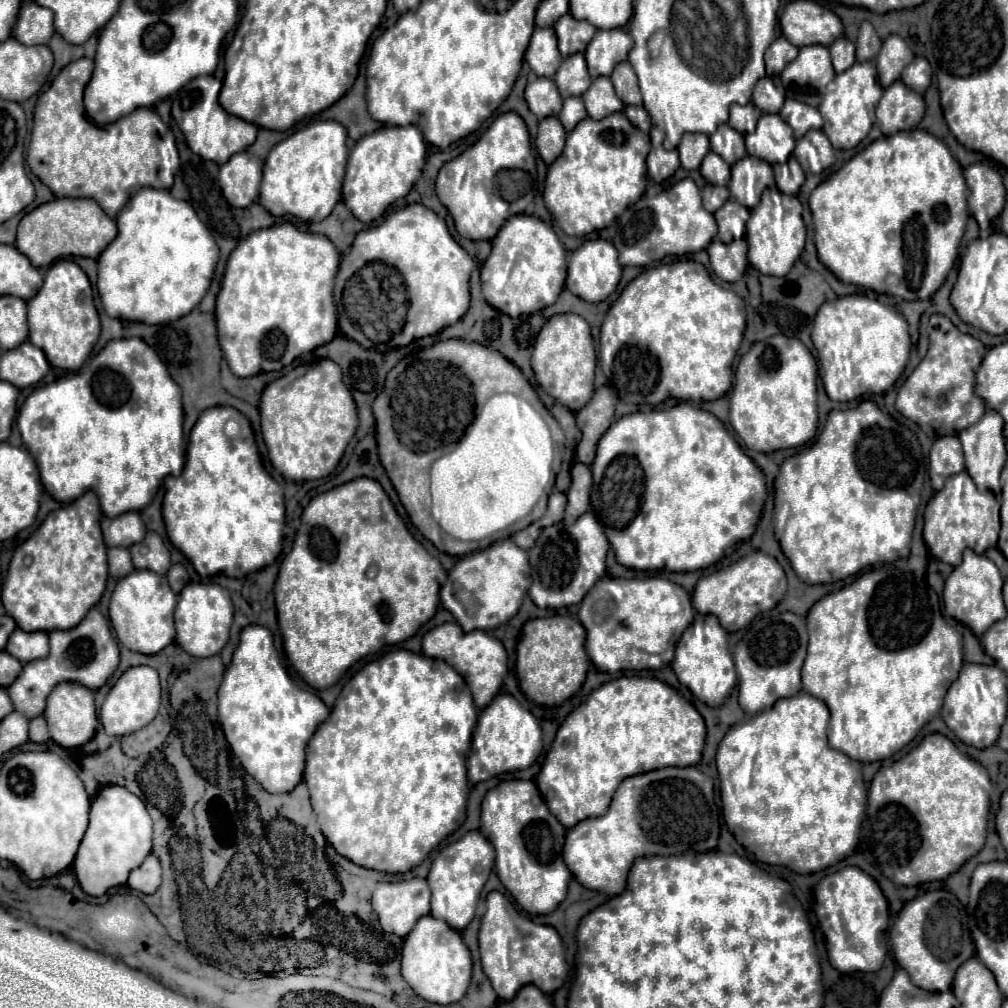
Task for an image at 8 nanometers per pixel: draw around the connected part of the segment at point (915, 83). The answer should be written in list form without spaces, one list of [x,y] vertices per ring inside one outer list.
[[[917,57],[911,65],[907,65],[901,81],[909,89],[915,89],[919,95],[923,95],[927,91],[927,87],[931,85],[931,65],[929,65],[929,61],[925,57]]]

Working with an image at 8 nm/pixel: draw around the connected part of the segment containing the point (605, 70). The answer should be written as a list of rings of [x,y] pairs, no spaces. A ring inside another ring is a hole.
[[[599,29],[585,51],[591,79],[601,77],[601,75],[611,75],[611,69],[615,69],[617,63],[627,59],[627,53],[631,47],[633,47],[633,41],[627,31],[623,29],[601,31]]]

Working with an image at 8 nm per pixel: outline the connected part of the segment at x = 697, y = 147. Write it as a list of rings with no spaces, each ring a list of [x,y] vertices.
[[[685,133],[677,151],[685,169],[699,169],[703,157],[709,153],[709,137],[705,133]]]

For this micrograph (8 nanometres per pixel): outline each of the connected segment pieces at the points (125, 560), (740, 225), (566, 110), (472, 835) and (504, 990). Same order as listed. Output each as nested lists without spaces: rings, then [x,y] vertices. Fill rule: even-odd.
[[[115,547],[115,549],[109,549],[109,575],[115,577],[115,579],[121,579],[125,577],[127,573],[133,571],[133,563],[131,563],[131,555],[127,549],[123,547]]]
[[[729,199],[719,211],[715,211],[715,219],[719,225],[719,239],[723,243],[731,243],[733,239],[741,239],[745,235],[745,223],[749,217],[749,209],[739,205],[735,199]]]
[[[569,97],[569,99],[563,101],[563,109],[559,113],[559,121],[563,123],[567,133],[585,117],[587,117],[587,111],[585,111],[585,105],[583,105],[581,97]]]
[[[469,831],[465,837],[439,851],[427,877],[427,883],[433,893],[431,915],[441,921],[447,921],[447,925],[451,925],[457,931],[463,931],[475,917],[475,907],[481,889],[493,869],[493,861],[495,861],[495,849],[479,831]]]
[[[491,891],[487,895],[487,911],[481,919],[479,929],[479,951],[481,951],[481,965],[485,975],[489,977],[495,993],[503,1001],[511,1001],[519,987],[519,961],[527,957],[527,949],[535,949],[535,945],[543,945],[543,949],[555,949],[559,945],[561,937],[559,933],[549,925],[537,925],[529,921],[527,917],[519,915],[519,911],[513,907],[513,903],[499,891]]]

